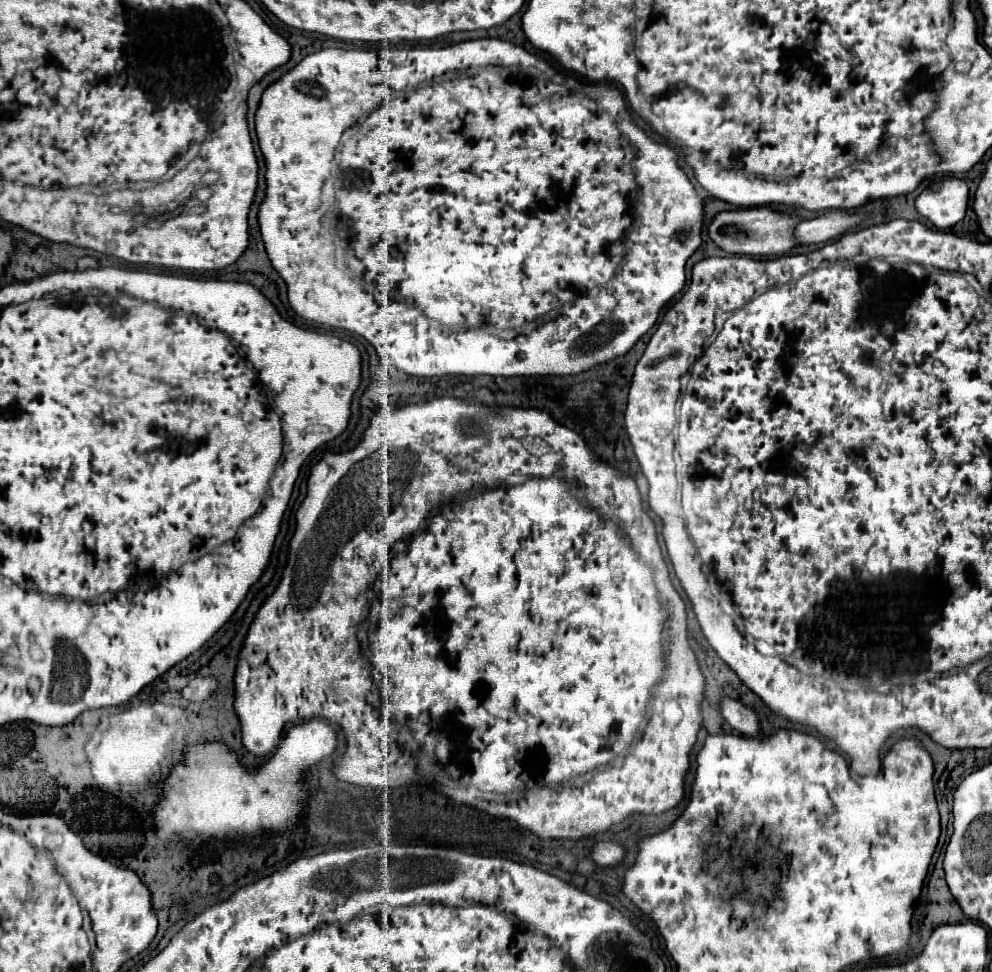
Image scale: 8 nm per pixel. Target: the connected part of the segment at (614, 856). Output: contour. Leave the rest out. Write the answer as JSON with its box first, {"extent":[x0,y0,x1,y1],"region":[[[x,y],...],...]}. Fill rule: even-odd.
{"extent":[591,842,625,866],"region":[[[599,842],[595,844],[591,856],[599,866],[617,866],[625,856],[625,848],[617,842]]]}

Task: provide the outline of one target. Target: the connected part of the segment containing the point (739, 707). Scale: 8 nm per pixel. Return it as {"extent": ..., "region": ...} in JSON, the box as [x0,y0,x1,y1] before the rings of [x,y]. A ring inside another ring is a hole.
{"extent":[721,698,761,736],"region":[[[725,698],[721,704],[721,712],[723,712],[723,718],[729,722],[729,726],[735,728],[737,732],[741,732],[743,736],[759,736],[761,734],[759,716],[753,708],[745,706],[733,698]]]}

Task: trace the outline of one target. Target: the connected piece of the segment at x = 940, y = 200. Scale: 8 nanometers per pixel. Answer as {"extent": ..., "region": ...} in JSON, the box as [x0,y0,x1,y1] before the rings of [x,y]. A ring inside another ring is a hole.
{"extent":[917,176,969,228],"region":[[[947,176],[937,182],[931,182],[917,198],[917,210],[935,226],[935,228],[951,228],[959,220],[963,220],[969,202],[969,186],[955,178]]]}

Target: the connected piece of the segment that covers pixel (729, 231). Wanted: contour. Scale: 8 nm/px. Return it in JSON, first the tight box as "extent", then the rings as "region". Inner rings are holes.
{"extent":[709,206,801,256],"region":[[[769,206],[763,208],[741,208],[741,210],[729,210],[721,212],[713,218],[709,226],[709,238],[723,248],[729,254],[741,254],[741,256],[781,256],[791,252],[797,246],[795,240],[795,228],[801,222],[795,214],[777,212]]]}

